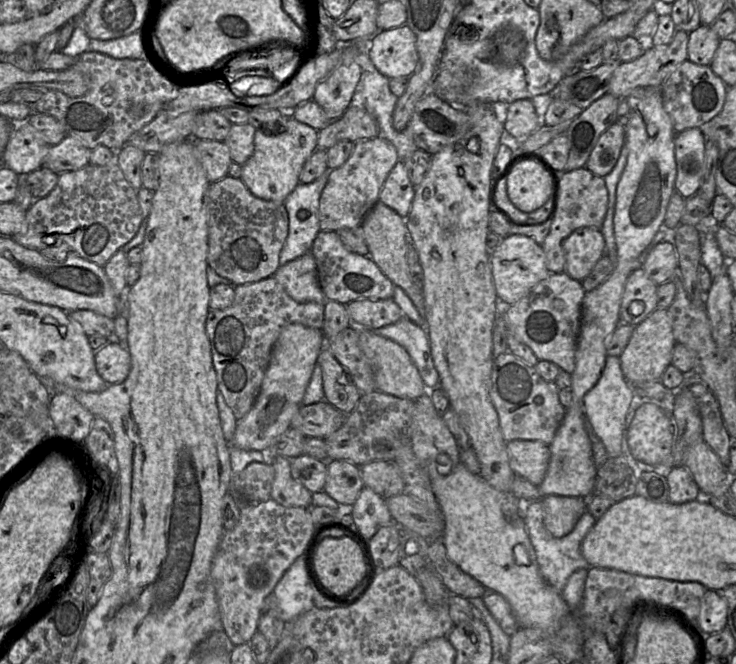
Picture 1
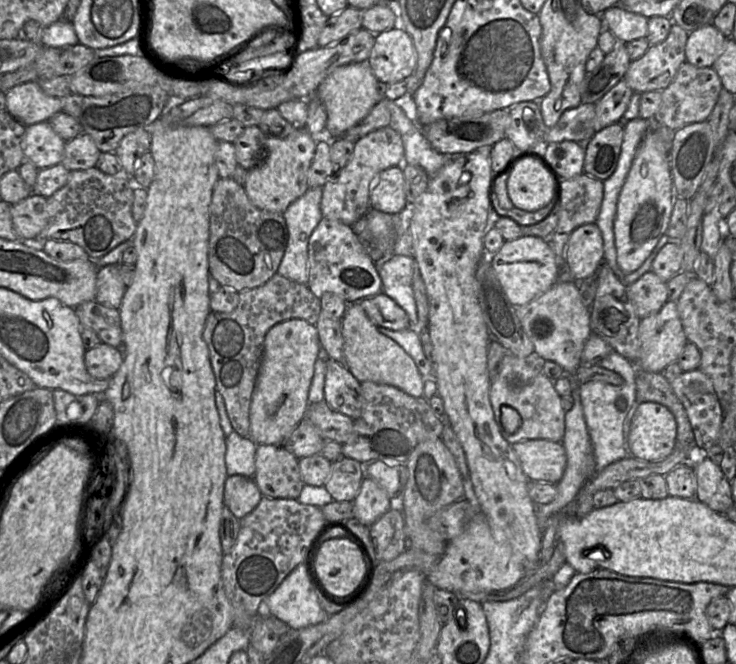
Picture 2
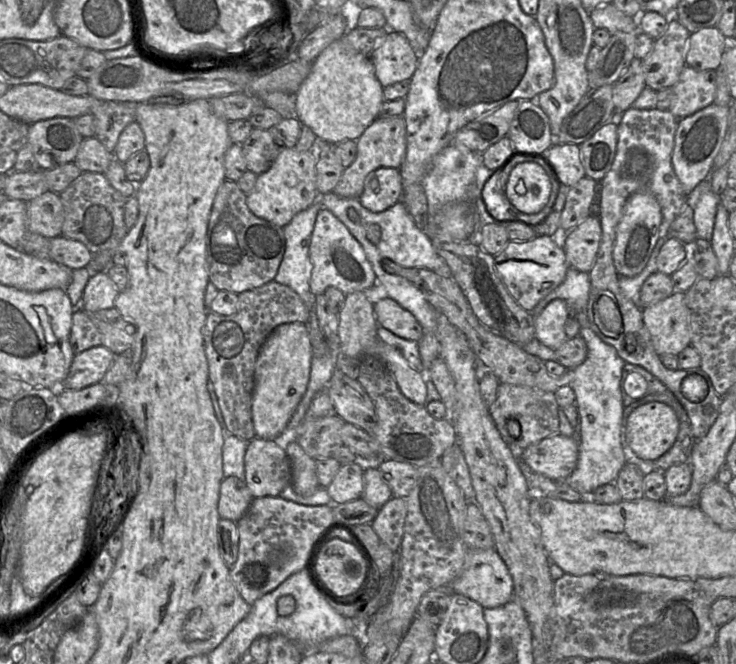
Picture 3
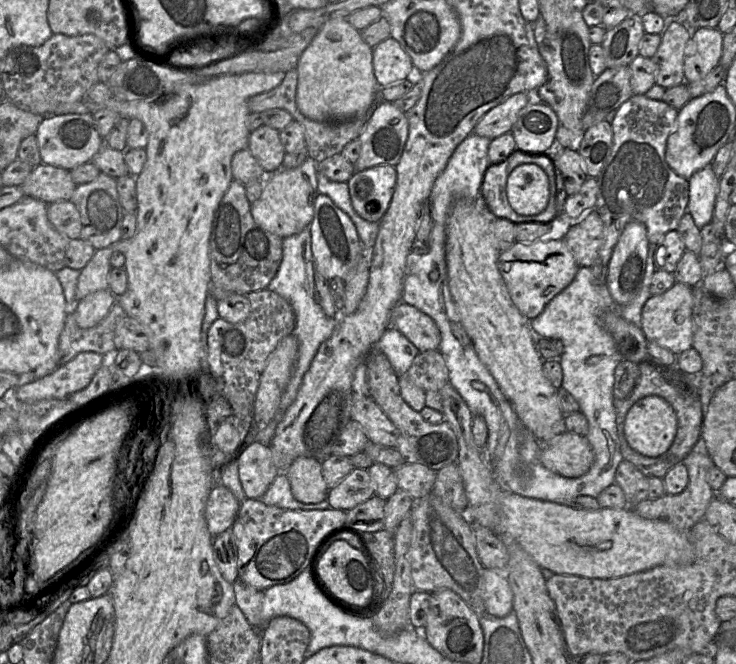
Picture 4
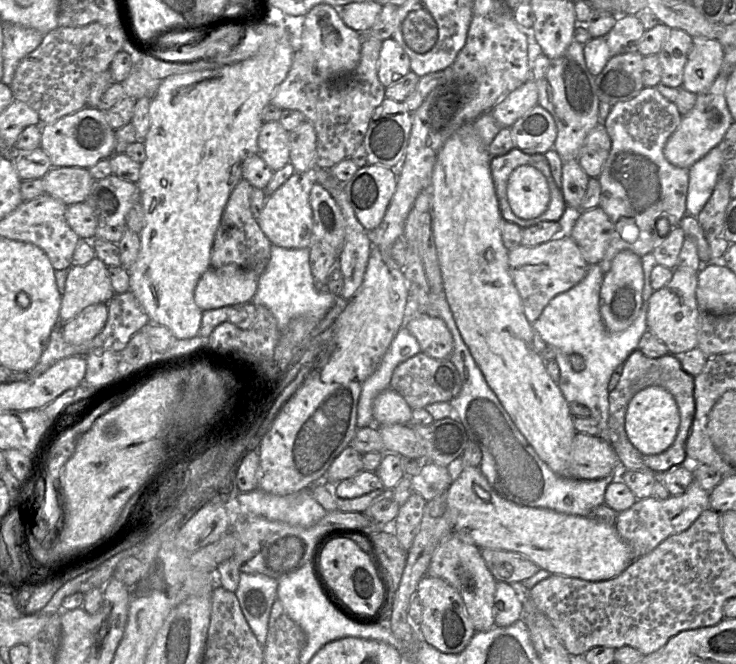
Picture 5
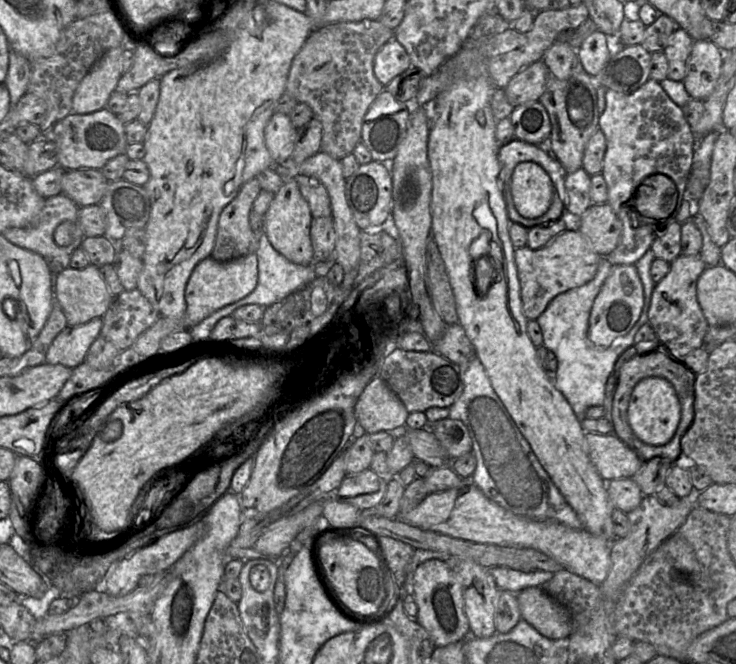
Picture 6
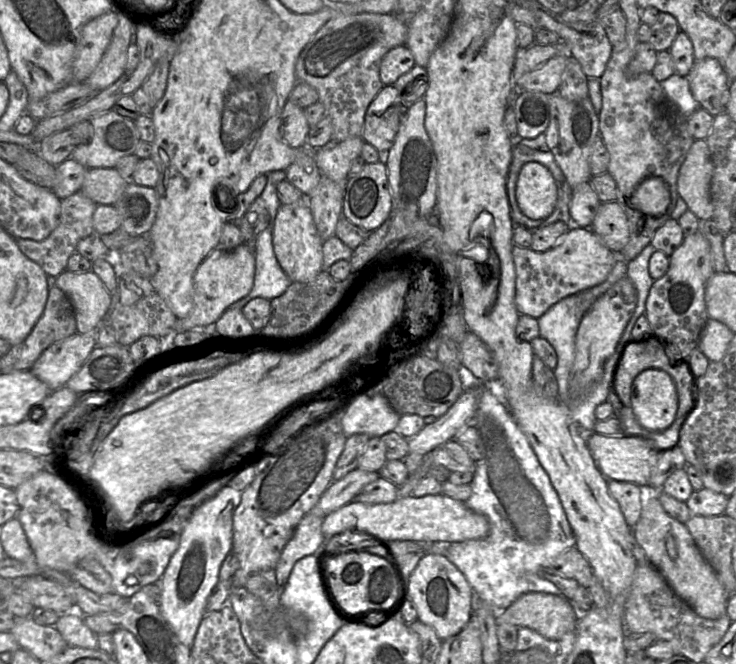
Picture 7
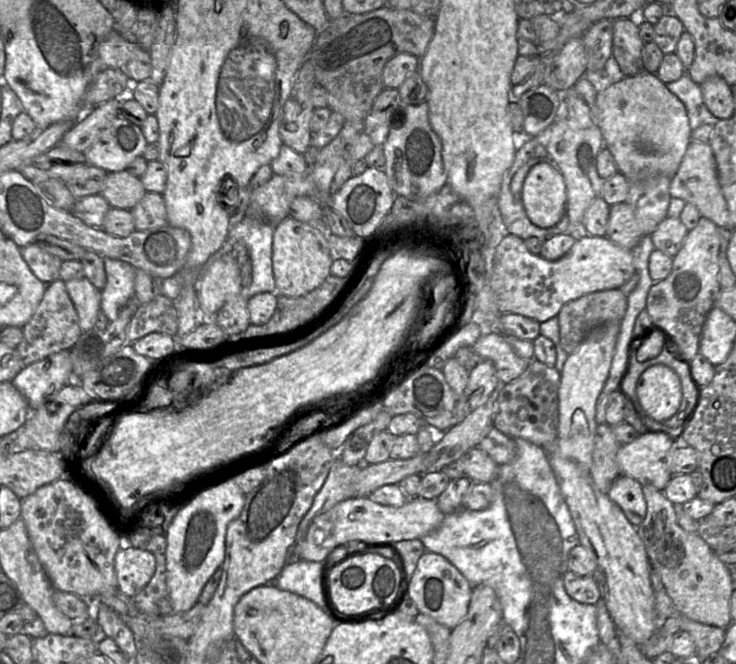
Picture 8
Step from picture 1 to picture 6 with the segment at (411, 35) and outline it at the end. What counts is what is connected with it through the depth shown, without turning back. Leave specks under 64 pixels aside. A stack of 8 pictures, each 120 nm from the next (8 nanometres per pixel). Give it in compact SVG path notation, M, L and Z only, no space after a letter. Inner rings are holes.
M394 38L385 43L374 59L374 75L385 87L412 66L406 49Z

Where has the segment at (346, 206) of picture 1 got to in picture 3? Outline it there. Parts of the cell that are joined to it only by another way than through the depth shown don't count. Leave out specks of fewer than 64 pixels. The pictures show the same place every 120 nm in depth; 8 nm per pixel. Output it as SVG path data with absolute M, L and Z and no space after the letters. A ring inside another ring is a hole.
M404 116L377 118L357 140L357 155L354 162L345 168L333 192L345 198L361 196L368 174L378 168L400 169L406 154L406 125Z

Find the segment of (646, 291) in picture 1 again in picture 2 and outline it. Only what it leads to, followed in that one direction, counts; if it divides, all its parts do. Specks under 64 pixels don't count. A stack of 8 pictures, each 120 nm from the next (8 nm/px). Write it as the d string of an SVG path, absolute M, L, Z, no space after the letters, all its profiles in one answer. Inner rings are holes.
M653 271L626 286L626 294L640 319L658 312L669 301L667 281Z

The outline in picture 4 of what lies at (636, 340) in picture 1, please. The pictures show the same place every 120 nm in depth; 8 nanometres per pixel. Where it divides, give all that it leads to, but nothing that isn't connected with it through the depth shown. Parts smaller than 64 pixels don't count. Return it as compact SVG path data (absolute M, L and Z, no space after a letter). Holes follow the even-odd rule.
M676 282L660 295L652 295L642 309L641 328L649 342L669 349L675 355L693 345L693 287Z

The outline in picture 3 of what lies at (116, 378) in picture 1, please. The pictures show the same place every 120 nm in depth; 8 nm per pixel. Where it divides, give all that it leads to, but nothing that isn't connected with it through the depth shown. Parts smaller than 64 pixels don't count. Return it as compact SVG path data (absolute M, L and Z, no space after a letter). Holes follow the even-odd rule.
M103 345L84 350L74 356L67 377L59 390L79 390L99 383L111 366L115 354Z

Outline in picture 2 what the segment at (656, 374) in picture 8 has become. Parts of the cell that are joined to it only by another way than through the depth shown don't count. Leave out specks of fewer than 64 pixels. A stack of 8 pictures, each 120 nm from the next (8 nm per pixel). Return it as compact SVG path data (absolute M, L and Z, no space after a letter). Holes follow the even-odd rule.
M643 402L636 409L628 433L631 456L661 460L673 451L676 436L677 423L668 408L657 402Z

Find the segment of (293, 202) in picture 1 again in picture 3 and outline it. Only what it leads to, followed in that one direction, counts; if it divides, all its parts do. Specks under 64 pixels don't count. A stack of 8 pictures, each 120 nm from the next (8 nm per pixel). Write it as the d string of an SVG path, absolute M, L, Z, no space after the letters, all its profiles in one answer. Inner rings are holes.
M314 202L307 209L297 213L283 227L285 252L274 281L294 290L309 310L314 310L316 297L310 289L312 263L309 255L311 235L316 217L323 208L320 202Z

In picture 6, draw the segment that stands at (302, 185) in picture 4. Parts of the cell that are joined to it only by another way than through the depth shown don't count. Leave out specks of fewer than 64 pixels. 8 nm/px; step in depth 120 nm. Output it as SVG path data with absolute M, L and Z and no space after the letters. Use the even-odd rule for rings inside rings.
M294 177L284 179L284 184L275 194L264 215L264 232L274 249L289 261L299 265L309 265L313 263L313 247L310 237L313 217Z

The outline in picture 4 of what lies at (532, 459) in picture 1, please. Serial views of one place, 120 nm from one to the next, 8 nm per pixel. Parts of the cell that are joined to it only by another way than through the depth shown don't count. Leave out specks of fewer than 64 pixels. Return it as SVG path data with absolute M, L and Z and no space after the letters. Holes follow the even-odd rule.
M563 432L548 442L540 443L540 463L566 478L586 474L594 462L594 453L586 436Z

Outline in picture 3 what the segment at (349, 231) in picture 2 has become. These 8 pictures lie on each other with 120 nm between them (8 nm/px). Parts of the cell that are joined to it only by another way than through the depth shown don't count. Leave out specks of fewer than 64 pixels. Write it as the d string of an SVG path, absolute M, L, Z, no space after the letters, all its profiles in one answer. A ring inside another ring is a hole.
M321 208L317 214L310 240L309 255L312 263L310 289L314 295L324 293L328 287L338 288L347 295L357 291L368 291L378 283L361 244L326 208Z

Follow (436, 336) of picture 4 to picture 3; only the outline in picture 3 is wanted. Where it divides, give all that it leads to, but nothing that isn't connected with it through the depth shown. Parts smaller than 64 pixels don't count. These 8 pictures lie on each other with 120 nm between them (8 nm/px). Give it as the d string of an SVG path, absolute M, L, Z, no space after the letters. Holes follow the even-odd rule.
M376 294L372 302L379 326L401 338L419 341L423 335L423 328L408 310L385 294Z

